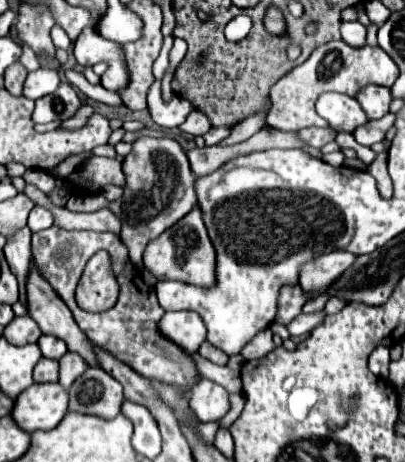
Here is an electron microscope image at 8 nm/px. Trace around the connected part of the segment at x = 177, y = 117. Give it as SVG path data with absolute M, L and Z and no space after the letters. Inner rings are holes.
M156 81L150 91L148 91L148 111L150 111L150 117L161 128L172 129L180 127L188 113L192 111L192 103L174 95L168 103L162 99L162 91L160 91L160 83Z

